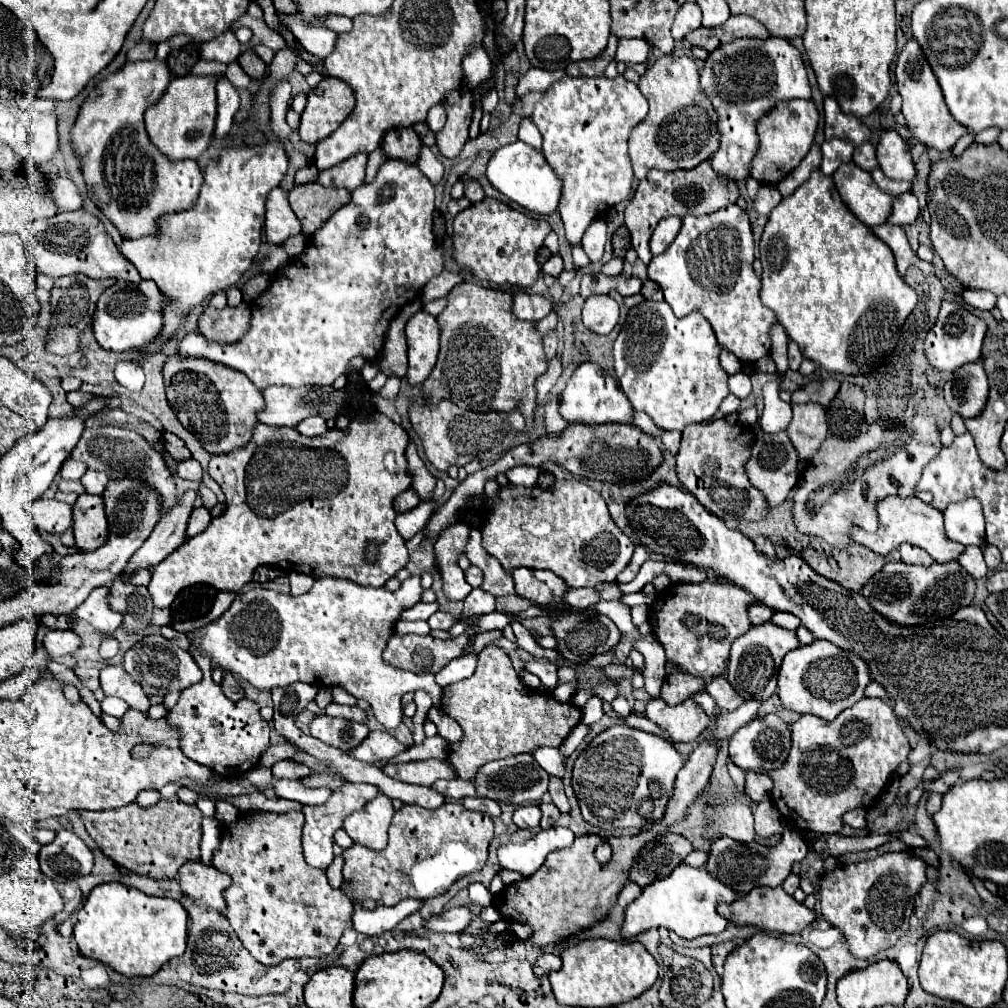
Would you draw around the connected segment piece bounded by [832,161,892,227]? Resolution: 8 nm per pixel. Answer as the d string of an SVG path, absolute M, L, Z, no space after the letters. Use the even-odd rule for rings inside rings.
M850 161L842 163L832 179L844 205L864 225L876 227L886 221L892 209L892 197L878 189L868 171L860 169L856 163Z

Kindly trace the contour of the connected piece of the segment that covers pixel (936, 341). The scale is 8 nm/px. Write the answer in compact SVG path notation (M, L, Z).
M944 301L938 313L938 319L934 327L928 331L926 341L924 341L924 353L928 363L938 369L938 371L958 371L966 363L974 363L980 359L980 347L982 339L986 335L986 323L972 313L968 313L962 305Z

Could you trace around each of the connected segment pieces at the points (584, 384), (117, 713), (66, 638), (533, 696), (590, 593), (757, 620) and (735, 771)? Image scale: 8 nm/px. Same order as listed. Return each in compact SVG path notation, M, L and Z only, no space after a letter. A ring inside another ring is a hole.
M582 363L566 383L560 395L558 413L568 421L568 425L610 425L610 423L632 423L634 409L628 397L616 387L614 379L596 363Z
M104 697L104 701L100 705L106 715L114 715L114 717L122 717L128 711L126 701L122 701L118 697Z
M66 629L66 631L48 631L42 645L48 651L48 655L52 659L56 659L56 657L62 657L62 655L74 653L80 647L80 637L70 629Z
M494 645L480 651L472 677L444 687L440 709L464 729L462 741L448 751L448 759L462 779L474 779L478 765L492 759L532 753L540 745L560 747L580 721L580 709L576 705L558 703L552 695L526 687L512 669L508 655Z
M570 587L562 595L562 601L574 609L586 609L586 607L592 607L594 603L598 603L598 597L592 587L578 587L578 589Z
M756 603L756 605L750 605L748 609L750 609L750 611L748 611L748 615L750 615L750 621L752 621L752 625L760 625L760 623L768 621L768 619L770 619L770 615L774 613L772 609L768 609L768 607L760 605L760 603Z
M728 761L728 771L730 771L730 777L732 777L732 781L736 783L736 787L738 787L738 791L742 791L744 793L744 785L746 785L746 773L742 771L742 769L738 769L732 761Z

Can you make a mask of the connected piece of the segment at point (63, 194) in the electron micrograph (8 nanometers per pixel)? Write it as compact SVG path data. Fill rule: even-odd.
M66 177L50 179L48 193L60 211L72 211L72 209L78 209L82 205L82 197L80 197L76 185Z

